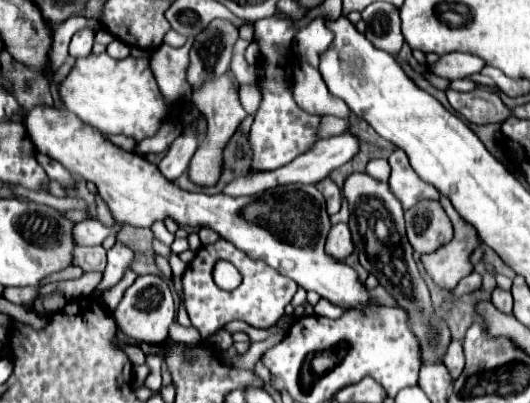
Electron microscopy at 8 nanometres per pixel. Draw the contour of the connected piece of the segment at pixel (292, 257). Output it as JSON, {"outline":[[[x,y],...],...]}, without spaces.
{"outline":[[[34,107],[26,115],[24,125],[38,151],[46,151],[68,171],[94,181],[114,221],[132,227],[152,227],[154,221],[170,217],[184,227],[206,227],[234,243],[248,257],[264,261],[280,275],[294,279],[306,291],[316,291],[336,307],[366,313],[374,305],[374,297],[360,283],[358,273],[326,253],[326,233],[332,225],[326,213],[326,199],[316,185],[282,185],[252,197],[190,193],[168,181],[148,159],[112,145],[98,129],[82,123],[70,111]]]}

